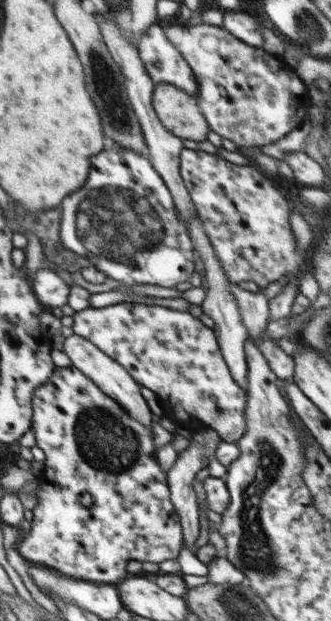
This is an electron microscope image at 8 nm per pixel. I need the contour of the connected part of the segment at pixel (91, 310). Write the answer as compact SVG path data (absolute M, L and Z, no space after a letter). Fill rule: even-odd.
M128 302L102 308L88 307L74 313L73 331L118 361L118 364L121 364L139 385L152 390L166 404L170 392L170 408L177 415L181 411L188 413L190 418L216 431L221 440L227 443L237 443L246 432L247 392L232 378L221 353L216 333L188 311L180 312L158 305Z

